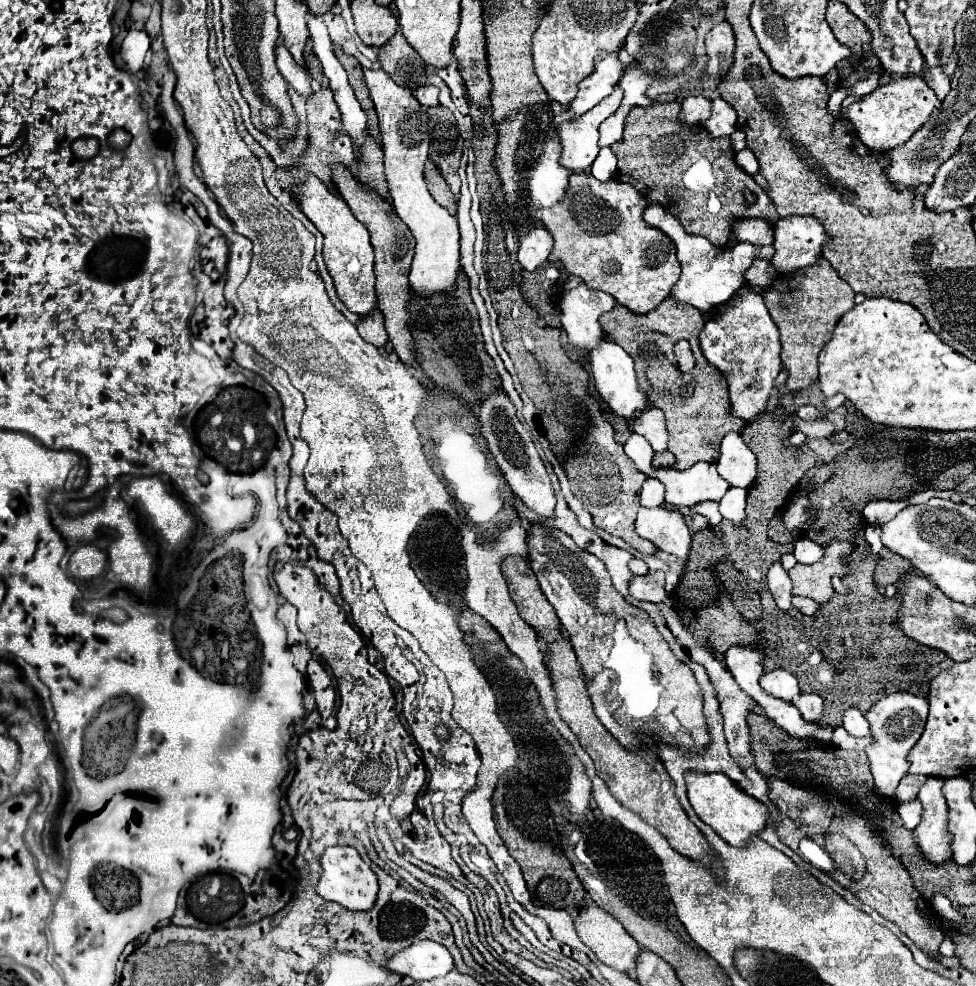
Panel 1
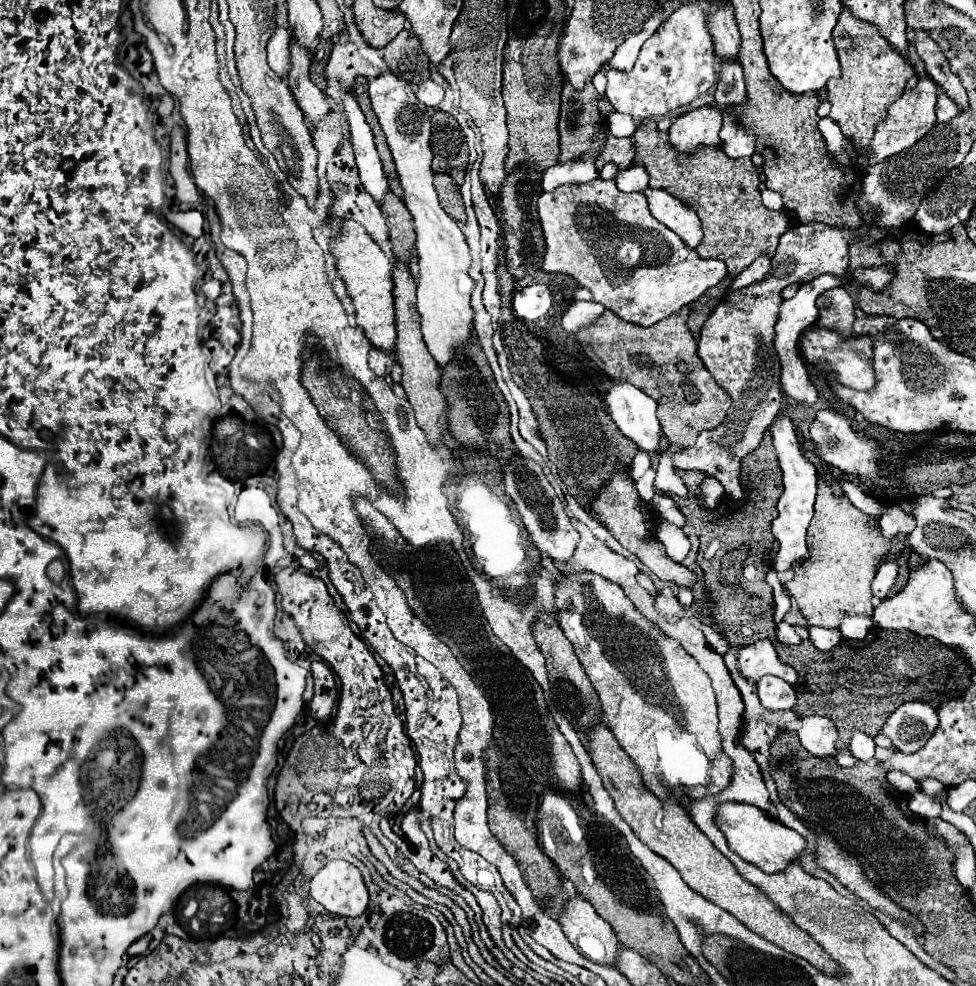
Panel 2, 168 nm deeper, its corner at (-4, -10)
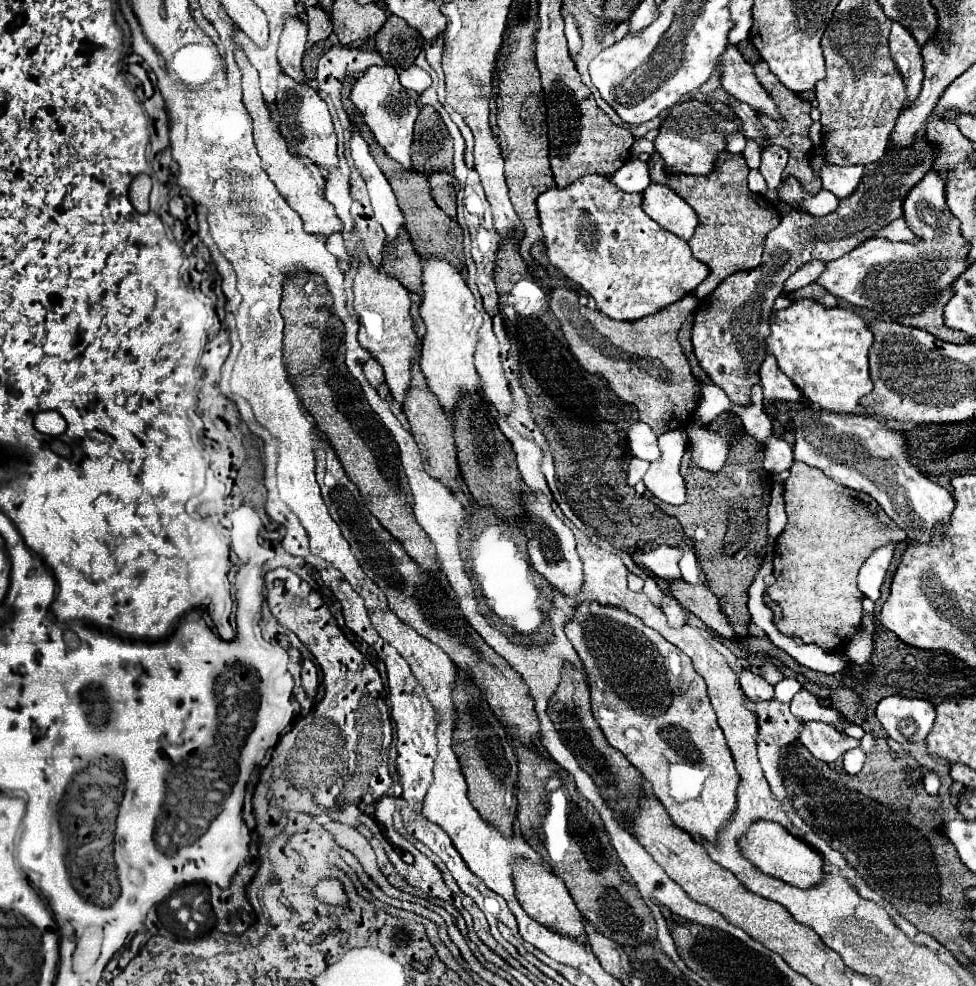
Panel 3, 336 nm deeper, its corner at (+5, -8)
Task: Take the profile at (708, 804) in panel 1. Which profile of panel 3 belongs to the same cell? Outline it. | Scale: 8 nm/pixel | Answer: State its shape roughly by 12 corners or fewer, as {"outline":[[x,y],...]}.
{"outline":[[775,822],[739,842],[765,874],[797,888],[825,880],[823,858]]}

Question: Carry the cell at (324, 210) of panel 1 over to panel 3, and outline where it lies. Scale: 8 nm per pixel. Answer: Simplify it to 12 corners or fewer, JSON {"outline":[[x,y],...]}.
{"outline":[[373,270],[353,282],[359,344],[405,402],[419,344],[409,290]]}

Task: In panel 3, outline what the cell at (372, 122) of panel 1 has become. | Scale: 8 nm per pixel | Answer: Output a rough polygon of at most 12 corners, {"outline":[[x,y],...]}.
{"outline":[[349,98],[343,108],[369,144],[405,214],[419,256],[465,270],[463,232],[433,200],[427,176],[377,144]]}

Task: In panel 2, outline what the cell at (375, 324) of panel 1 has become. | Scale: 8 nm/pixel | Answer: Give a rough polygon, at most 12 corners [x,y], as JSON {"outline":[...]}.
{"outline":[[370,348],[368,364],[380,376],[390,374],[392,352]]}

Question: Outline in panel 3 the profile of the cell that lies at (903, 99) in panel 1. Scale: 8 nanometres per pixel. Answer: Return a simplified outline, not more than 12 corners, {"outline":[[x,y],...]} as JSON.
{"outline":[[899,22],[889,48],[913,102],[923,82],[921,48]]}

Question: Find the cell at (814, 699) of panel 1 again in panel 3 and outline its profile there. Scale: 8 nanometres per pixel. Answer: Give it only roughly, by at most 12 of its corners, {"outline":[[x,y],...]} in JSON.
{"outline":[[805,722],[799,742],[831,764],[857,748],[823,722]]}

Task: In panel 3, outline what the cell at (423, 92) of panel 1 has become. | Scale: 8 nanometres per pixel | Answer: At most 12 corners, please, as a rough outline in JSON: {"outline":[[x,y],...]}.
{"outline":[[411,66],[399,74],[405,88],[421,94],[431,86],[425,70]]}

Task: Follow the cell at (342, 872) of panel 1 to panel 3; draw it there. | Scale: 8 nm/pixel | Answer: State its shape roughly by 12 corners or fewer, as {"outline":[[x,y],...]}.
{"outline":[[321,880],[319,900],[345,904],[347,896],[339,880]]}

